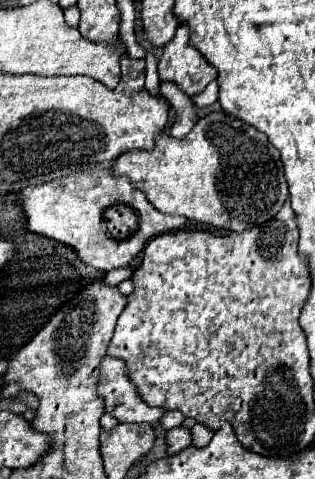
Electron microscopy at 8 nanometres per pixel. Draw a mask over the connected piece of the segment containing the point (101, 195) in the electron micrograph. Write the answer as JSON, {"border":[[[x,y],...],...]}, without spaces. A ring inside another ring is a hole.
{"border":[[[112,165],[72,173],[42,185],[28,185],[20,191],[18,197],[22,205],[22,215],[26,217],[28,223],[28,231],[44,235],[66,247],[72,247],[86,265],[100,269],[104,273],[116,267],[126,267],[152,237],[182,229],[188,223],[188,219],[184,217],[164,215],[158,209],[154,209],[146,195],[140,189],[136,189],[126,177],[114,177]],[[118,203],[132,207],[134,213],[138,215],[136,233],[124,241],[108,237],[104,229],[104,211],[110,205]]]}

